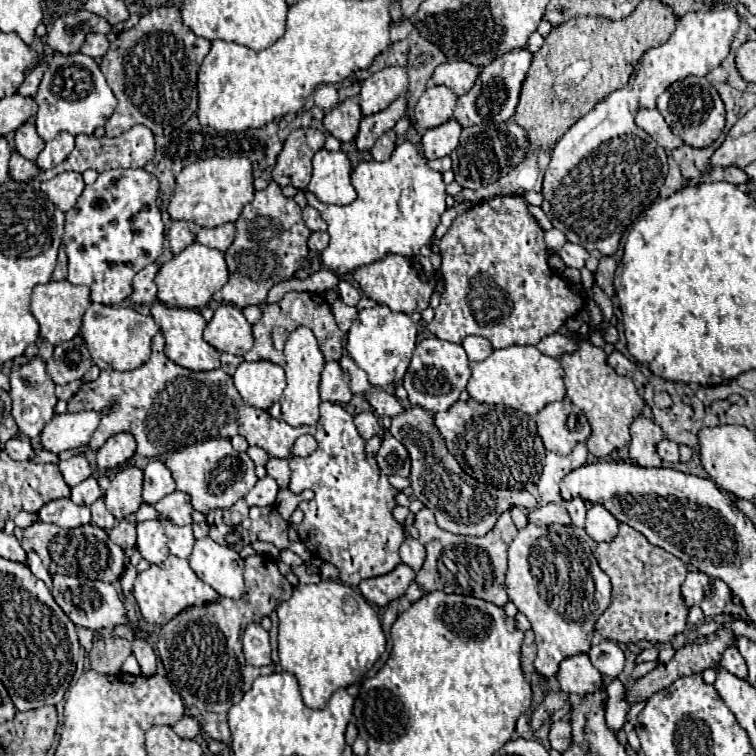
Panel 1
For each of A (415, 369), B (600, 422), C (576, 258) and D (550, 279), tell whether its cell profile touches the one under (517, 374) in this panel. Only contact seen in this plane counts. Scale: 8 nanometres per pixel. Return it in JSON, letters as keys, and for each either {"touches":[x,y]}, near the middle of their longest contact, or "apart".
{"A":{"touches":[469,376]},"B":{"touches":[562,377]},"C":"apart","D":{"touches":[514,345]}}

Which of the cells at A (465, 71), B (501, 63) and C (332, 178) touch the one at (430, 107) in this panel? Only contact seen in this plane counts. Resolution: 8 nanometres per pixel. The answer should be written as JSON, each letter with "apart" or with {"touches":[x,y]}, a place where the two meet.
{"A":{"touches":[445,87]},"B":{"touches":[454,107]},"C":"apart"}

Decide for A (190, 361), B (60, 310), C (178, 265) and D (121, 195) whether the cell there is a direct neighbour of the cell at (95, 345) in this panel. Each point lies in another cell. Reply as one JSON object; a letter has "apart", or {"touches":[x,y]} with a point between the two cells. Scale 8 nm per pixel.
{"A":{"touches":[154,321]},"B":{"touches":[82,317]},"C":"apart","D":{"touches":[109,304]}}

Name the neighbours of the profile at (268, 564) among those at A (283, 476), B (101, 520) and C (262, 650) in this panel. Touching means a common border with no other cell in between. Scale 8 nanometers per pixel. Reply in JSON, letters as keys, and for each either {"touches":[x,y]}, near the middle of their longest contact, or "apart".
{"A":"apart","B":"apart","C":{"touches":[243,650]}}

